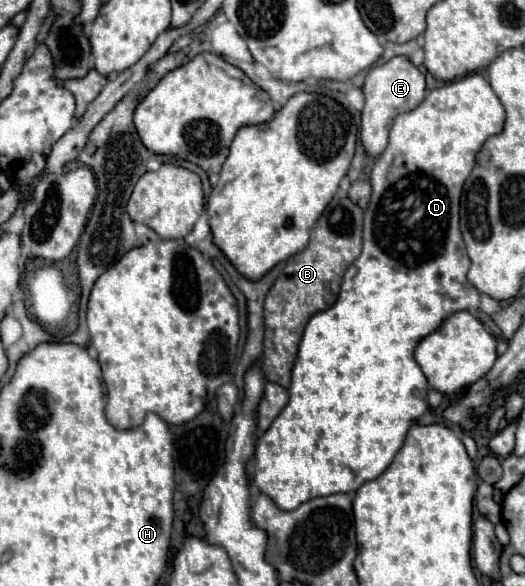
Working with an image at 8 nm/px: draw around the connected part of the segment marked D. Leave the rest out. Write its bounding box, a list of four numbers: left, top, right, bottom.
[253,72,505,510]

